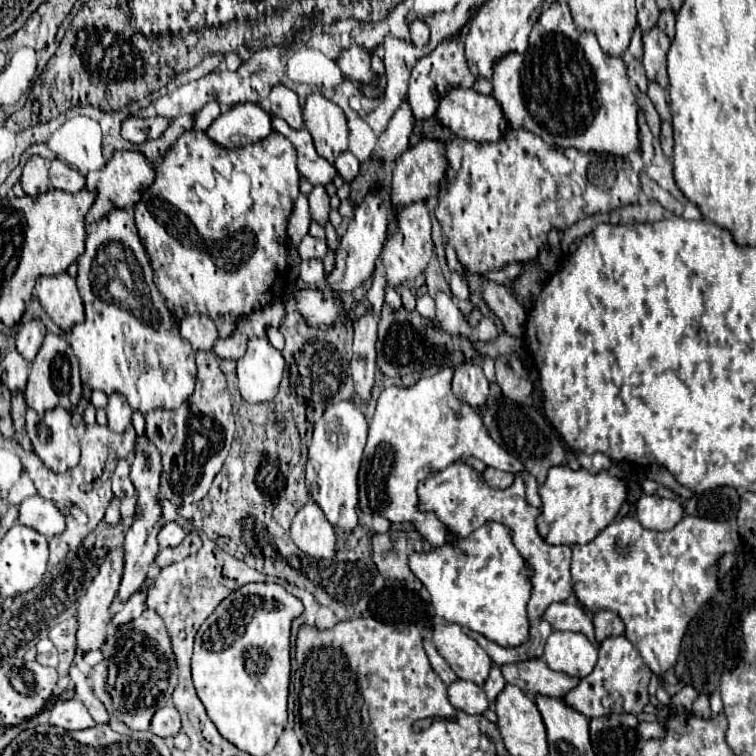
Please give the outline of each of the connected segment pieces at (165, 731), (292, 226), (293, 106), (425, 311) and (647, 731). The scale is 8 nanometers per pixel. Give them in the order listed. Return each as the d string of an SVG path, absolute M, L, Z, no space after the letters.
M165 706L161 710L155 712L153 720L151 720L151 728L153 734L161 736L161 738L173 738L175 734L179 734L181 730L181 720L179 720L179 712L175 706Z
M301 194L295 200L295 208L289 216L287 224L288 243L292 246L298 246L301 238L309 232L309 224L311 224L311 216L309 216L309 204L307 198Z
M277 84L269 94L269 104L271 104L273 116L285 120L295 130L303 128L305 120L301 114L301 104L299 104L299 98L293 90L285 88L283 84Z
M423 294L423 296L417 300L417 312L419 312L423 318L433 318L433 316L435 316L435 300L433 300L433 296Z
M641 722L641 724L639 724L639 732L641 732L641 736L643 736L645 740L657 738L657 736L663 736L663 734L665 734L661 722Z

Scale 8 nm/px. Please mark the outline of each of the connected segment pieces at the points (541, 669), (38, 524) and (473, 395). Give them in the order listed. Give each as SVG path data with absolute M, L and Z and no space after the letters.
M541 658L505 664L501 666L501 672L507 684L515 684L529 696L559 698L579 682L563 672L553 672Z
M41 496L25 498L19 506L19 524L35 528L39 534L51 538L65 528L65 518L57 510L57 506L51 500L45 500Z
M463 364L455 368L453 394L475 410L485 406L485 400L489 394L489 382L483 374L483 368L477 364Z

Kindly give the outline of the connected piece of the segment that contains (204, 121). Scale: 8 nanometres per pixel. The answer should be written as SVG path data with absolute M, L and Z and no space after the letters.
M213 100L213 102L209 102L209 104L205 104L197 114L195 114L195 130L207 130L209 128L209 124L217 118L221 114L221 110L219 110L219 104Z

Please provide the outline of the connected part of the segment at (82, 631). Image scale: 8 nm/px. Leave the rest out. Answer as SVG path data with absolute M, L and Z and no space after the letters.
M113 550L107 554L105 562L99 568L99 574L87 588L85 596L79 602L79 614L77 614L77 648L87 654L89 650L97 650L105 644L105 636L109 630L111 620L111 602L117 596L117 588L123 574L123 550Z

